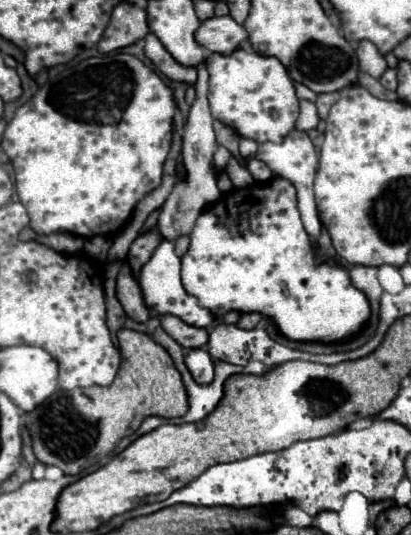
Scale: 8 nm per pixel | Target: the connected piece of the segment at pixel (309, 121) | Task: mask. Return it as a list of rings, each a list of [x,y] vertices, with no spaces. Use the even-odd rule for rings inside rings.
[[[301,100],[301,112],[299,112],[299,118],[297,118],[297,124],[295,128],[297,130],[313,130],[319,122],[319,116],[317,116],[317,108],[313,102],[307,102],[307,100]]]

